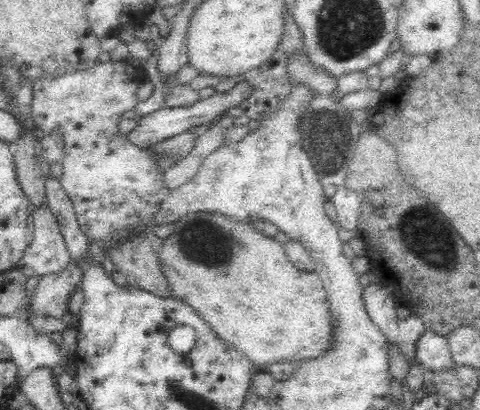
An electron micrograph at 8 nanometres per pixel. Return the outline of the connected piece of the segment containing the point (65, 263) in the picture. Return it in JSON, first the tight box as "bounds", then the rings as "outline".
{"bounds":[16,206,71,276],"outline":[[[47,206],[34,207],[32,243],[16,265],[35,276],[59,273],[69,267],[71,255],[66,247],[60,226]]]}

